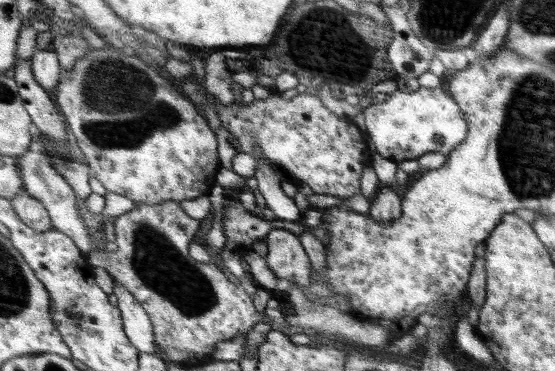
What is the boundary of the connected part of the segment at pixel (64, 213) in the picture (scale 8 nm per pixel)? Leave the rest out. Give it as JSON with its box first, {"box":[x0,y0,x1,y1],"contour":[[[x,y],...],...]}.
{"box":[16,137,90,250],"contour":[[[34,137],[29,149],[23,155],[16,157],[16,160],[19,161],[24,190],[45,206],[51,218],[53,228],[67,233],[69,237],[73,237],[80,249],[90,250],[90,233],[86,225],[86,220],[83,220],[83,215],[79,212],[78,199],[75,191],[67,183],[67,179],[60,176],[60,173],[55,169],[55,165],[49,159],[43,140]]]}

